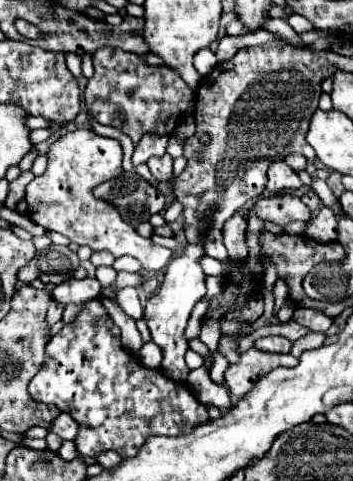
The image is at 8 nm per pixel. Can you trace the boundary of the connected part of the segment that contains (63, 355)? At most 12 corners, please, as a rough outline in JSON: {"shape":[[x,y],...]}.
{"shape":[[99,300],[51,338],[33,400],[81,456],[137,456],[209,420],[123,348]]}

